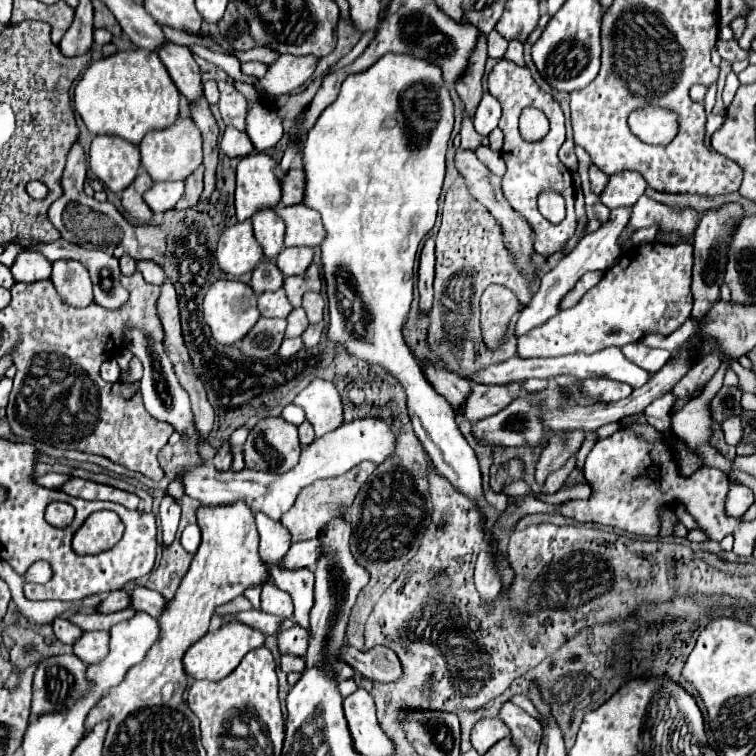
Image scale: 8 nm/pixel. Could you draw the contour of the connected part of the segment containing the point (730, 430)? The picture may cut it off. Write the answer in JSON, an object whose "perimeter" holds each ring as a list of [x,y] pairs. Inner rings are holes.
{"perimeter":[[[738,416],[728,418],[722,423],[722,430],[726,434],[728,444],[738,444],[743,436],[741,419]]]}

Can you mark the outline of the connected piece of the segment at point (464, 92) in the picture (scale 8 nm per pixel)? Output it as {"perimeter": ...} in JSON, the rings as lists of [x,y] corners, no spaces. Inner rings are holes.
{"perimeter":[[[480,36],[478,46],[470,58],[470,68],[466,70],[466,74],[456,82],[456,92],[460,96],[460,100],[464,102],[464,110],[466,114],[472,118],[476,112],[476,106],[482,98],[482,76],[484,76],[484,64],[486,64],[486,38]]]}

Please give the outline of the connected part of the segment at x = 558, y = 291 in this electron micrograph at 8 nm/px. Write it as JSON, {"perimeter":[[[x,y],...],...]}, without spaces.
{"perimeter":[[[624,206],[620,210],[612,210],[610,212],[610,220],[600,226],[594,234],[588,234],[580,240],[580,244],[570,252],[566,254],[560,264],[548,272],[544,278],[542,278],[542,284],[538,288],[538,292],[534,294],[534,298],[530,300],[530,304],[522,310],[518,322],[516,322],[516,336],[522,336],[526,332],[530,332],[532,328],[536,326],[542,326],[544,322],[548,322],[548,318],[556,316],[556,312],[560,312],[560,298],[564,298],[564,294],[568,294],[574,284],[578,282],[578,278],[584,274],[584,272],[590,272],[590,270],[608,270],[616,264],[618,256],[620,256],[620,244],[618,244],[618,236],[622,234],[624,226],[628,224],[628,218],[632,214],[632,208]]]}

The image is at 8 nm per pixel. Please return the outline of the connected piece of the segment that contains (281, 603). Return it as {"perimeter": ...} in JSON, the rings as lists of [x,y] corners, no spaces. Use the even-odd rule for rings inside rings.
{"perimeter":[[[268,582],[262,588],[262,610],[268,614],[274,614],[278,618],[292,618],[294,606],[292,596],[280,588],[276,588],[272,582]]]}

